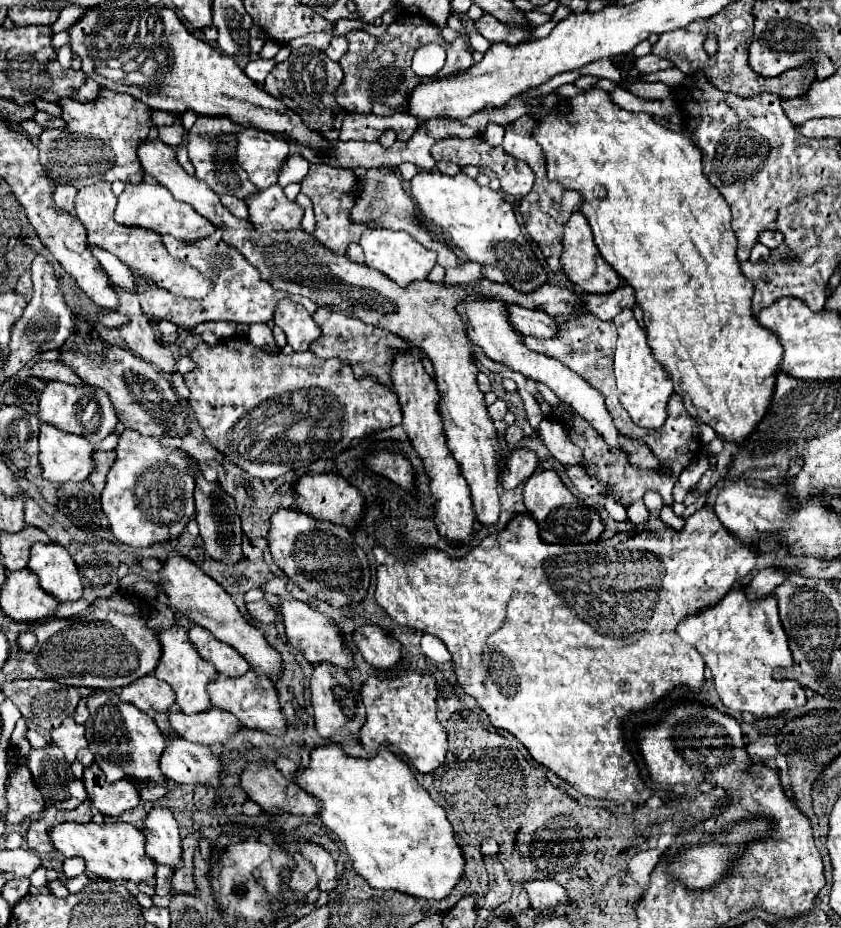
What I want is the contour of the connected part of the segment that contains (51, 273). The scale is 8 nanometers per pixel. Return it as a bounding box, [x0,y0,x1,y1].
[5,254,73,376]

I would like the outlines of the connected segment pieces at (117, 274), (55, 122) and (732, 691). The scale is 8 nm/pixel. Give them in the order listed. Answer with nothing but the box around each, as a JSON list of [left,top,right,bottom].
[[91,246,137,294],[35,112,66,130],[677,588,805,720]]

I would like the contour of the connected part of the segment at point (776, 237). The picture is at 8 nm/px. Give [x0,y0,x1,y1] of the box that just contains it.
[759,230,783,250]

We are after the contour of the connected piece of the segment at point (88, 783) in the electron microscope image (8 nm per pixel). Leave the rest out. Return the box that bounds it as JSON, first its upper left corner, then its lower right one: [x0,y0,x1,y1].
[83,764,141,816]

